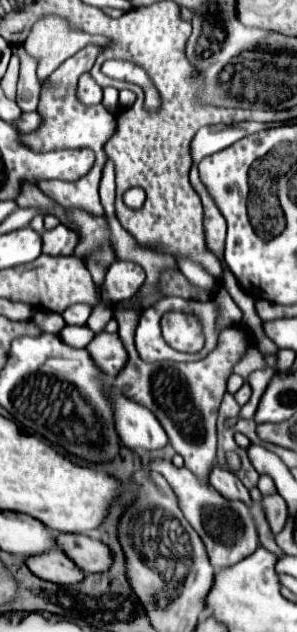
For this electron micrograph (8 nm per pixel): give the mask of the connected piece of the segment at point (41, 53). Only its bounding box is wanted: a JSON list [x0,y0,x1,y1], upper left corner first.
[24,16,104,80]

